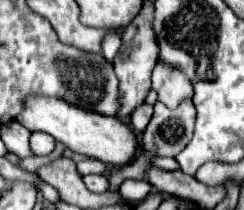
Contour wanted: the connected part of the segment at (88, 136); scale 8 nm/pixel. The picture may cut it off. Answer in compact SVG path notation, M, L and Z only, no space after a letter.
M30 96L26 100L24 112L18 116L18 122L22 126L26 126L30 132L40 130L40 132L54 136L58 142L62 142L72 152L82 154L86 158L100 160L108 168L130 164L136 150L138 150L136 134L120 118L102 116L102 114L96 114L96 112L86 112L86 110L80 110L80 108L76 108L76 106L72 106L64 100L58 100L58 98Z

